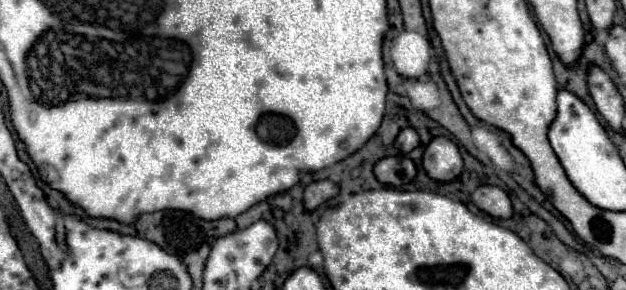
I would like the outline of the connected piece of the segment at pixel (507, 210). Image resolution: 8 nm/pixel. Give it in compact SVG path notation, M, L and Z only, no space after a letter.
M479 186L471 194L471 200L479 210L493 218L511 218L513 214L513 206L507 192L497 186Z

